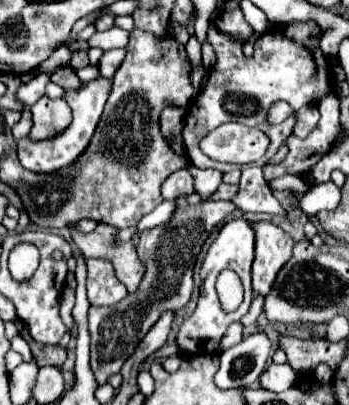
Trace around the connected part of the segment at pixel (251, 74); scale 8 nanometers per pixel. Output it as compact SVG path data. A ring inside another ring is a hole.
M289 23L285 33L273 31L269 35L263 35L261 39L257 39L253 57L243 55L245 43L235 37L229 37L229 45L221 45L221 49L215 49L217 63L209 69L207 85L199 91L199 95L193 99L193 103L187 109L187 125L183 129L183 139L185 139L185 149L187 149L187 157L191 159L191 165L195 165L199 169L219 169L219 171L229 171L233 167L229 163L215 163L211 159L207 159L205 155L195 157L195 149L197 149L199 141L207 133L211 133L215 127L229 123L229 121L241 121L241 123L245 123L249 127L257 127L257 129L263 127L261 131L269 137L269 149L267 149L263 161L269 161L277 153L277 149L285 141L285 137L289 137L293 133L297 119L295 119L295 115L291 115L289 119L285 119L285 123L267 127L267 121L265 121L267 109L275 101L283 99L291 105L293 111L297 111L299 107L309 105L311 101L317 103L327 89L327 83L321 83L321 77L327 75L327 63L319 51L319 39L309 39L311 33L317 33L317 25ZM315 57L319 59L319 67L315 63ZM189 139L197 145L195 147L187 145Z

